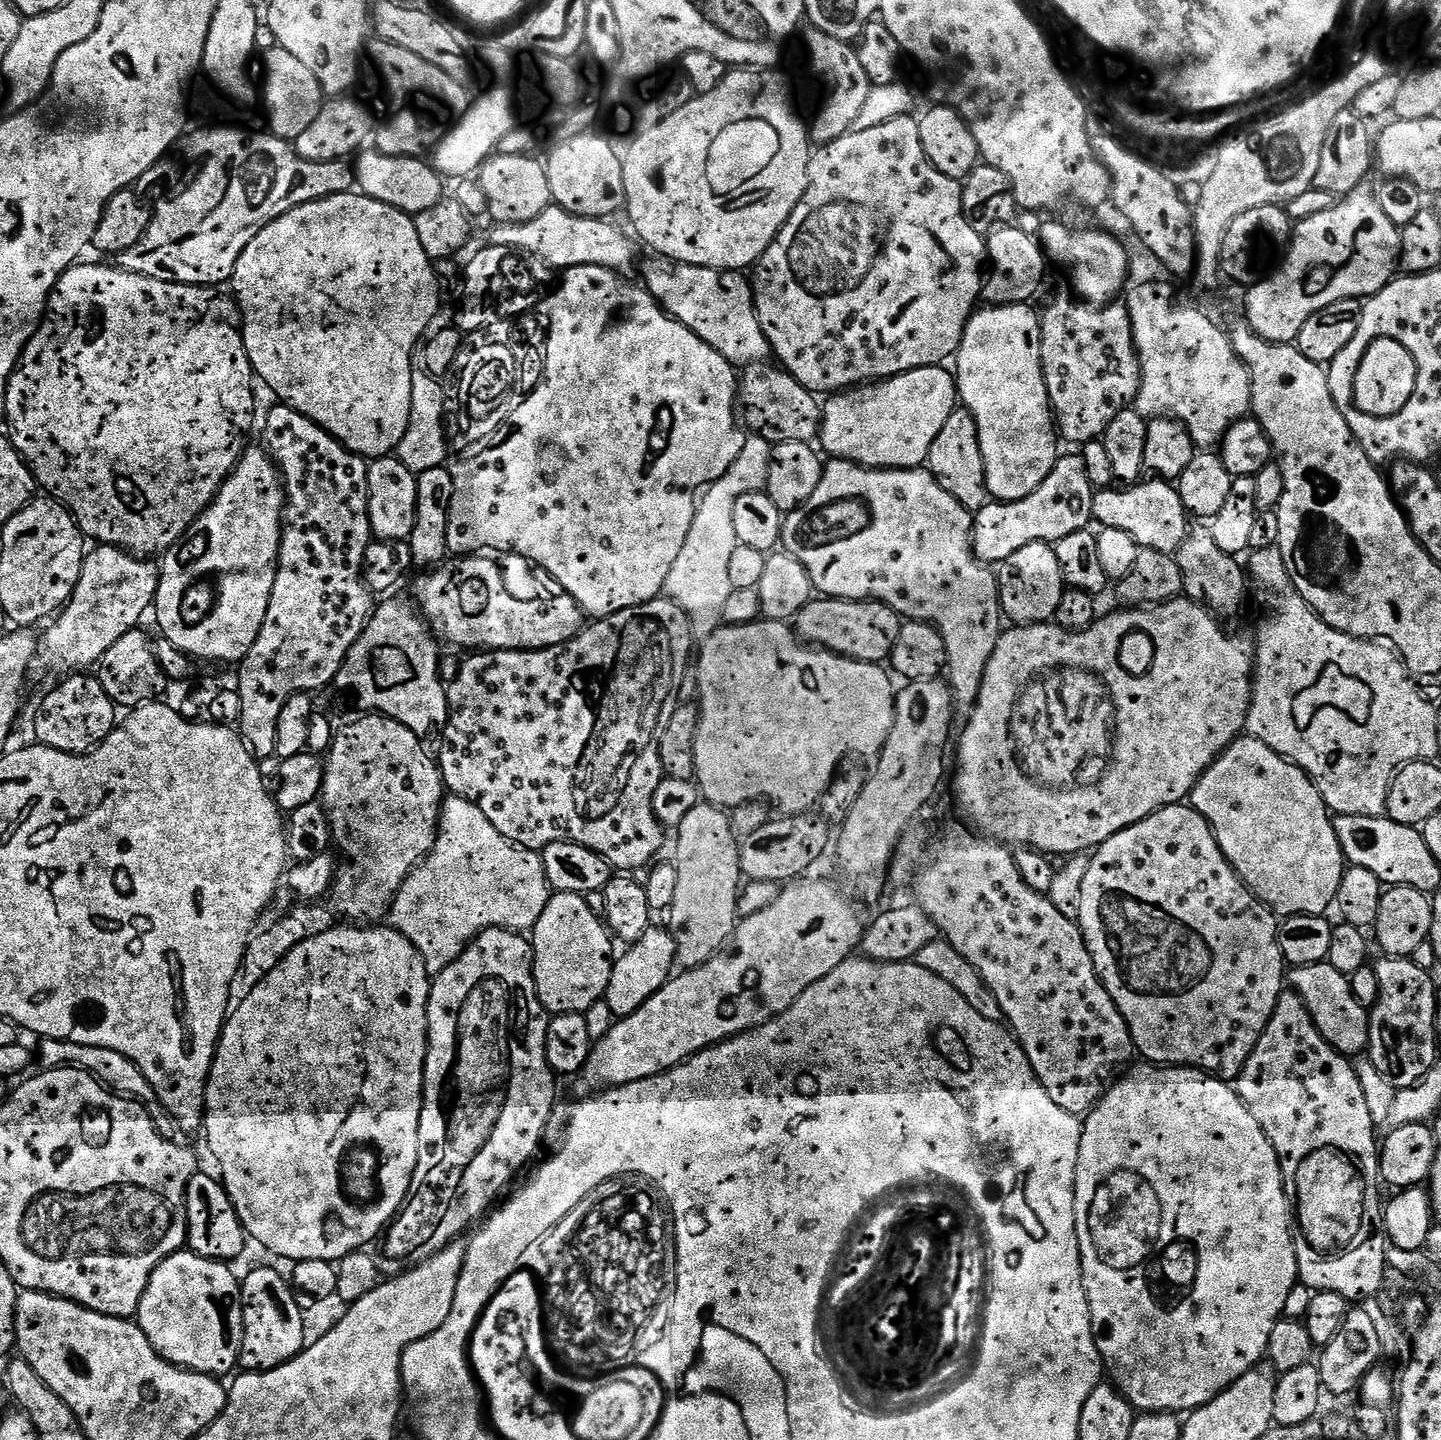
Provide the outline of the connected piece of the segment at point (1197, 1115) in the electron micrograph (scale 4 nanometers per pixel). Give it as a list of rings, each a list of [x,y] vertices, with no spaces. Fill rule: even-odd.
[[[1144,1066],[1148,1068],[1136,1068],[1132,1073],[1121,1075],[1120,1079],[1108,1089],[1108,1092],[1100,1100],[1099,1104],[1083,1117],[1082,1131],[1080,1134],[1080,1149],[1078,1150],[1078,1166],[1076,1167],[1076,1197],[1074,1198],[1074,1214],[1076,1215],[1076,1233],[1080,1243],[1080,1261],[1082,1262],[1082,1278],[1086,1286],[1086,1298],[1092,1315],[1092,1332],[1096,1335],[1096,1345],[1100,1356],[1104,1359],[1104,1367],[1111,1383],[1132,1404],[1133,1409],[1141,1413],[1146,1412],[1170,1412],[1175,1414],[1187,1414],[1195,1412],[1206,1402],[1210,1402],[1218,1394],[1222,1394],[1242,1374],[1246,1374],[1256,1364],[1265,1359],[1270,1334],[1274,1326],[1285,1315],[1284,1307],[1288,1304],[1288,1295],[1292,1287],[1297,1287],[1298,1277],[1296,1268],[1296,1254],[1294,1239],[1294,1209],[1290,1203],[1290,1197],[1284,1190],[1284,1175],[1280,1169],[1280,1159],[1258,1118],[1250,1114],[1250,1110],[1242,1102],[1242,1098],[1236,1093],[1231,1083],[1225,1082],[1199,1068],[1187,1066]]]

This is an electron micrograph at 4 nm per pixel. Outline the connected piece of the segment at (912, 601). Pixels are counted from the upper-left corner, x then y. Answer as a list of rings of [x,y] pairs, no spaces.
[[[829,459],[824,466],[822,482],[818,482],[818,487],[810,498],[802,506],[798,506],[793,512],[787,513],[784,517],[780,542],[783,551],[789,552],[802,566],[806,566],[806,574],[810,574],[810,582],[813,589],[821,597],[834,600],[877,600],[879,604],[885,604],[894,609],[896,613],[905,621],[920,620],[923,624],[932,624],[940,631],[942,638],[946,642],[948,651],[948,666],[946,669],[946,679],[952,687],[952,702],[957,713],[971,713],[979,700],[982,690],[983,678],[986,668],[990,666],[990,656],[994,654],[994,646],[998,646],[998,638],[1002,631],[1002,609],[1000,606],[1000,581],[997,573],[987,564],[983,564],[976,557],[976,552],[972,548],[972,518],[973,513],[967,512],[932,476],[932,473],[923,467],[918,468],[863,468],[861,464],[852,464],[848,460]]]

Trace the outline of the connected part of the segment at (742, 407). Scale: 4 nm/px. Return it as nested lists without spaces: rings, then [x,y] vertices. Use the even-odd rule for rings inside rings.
[[[767,363],[745,367],[739,377],[738,412],[743,427],[751,435],[766,438],[773,446],[782,442],[806,444],[815,441],[820,434],[821,401],[810,389],[801,386],[790,373],[779,367],[768,367]]]

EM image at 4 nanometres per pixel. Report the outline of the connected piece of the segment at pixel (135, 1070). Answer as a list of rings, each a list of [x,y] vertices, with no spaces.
[[[41,1039],[39,1044],[38,1060],[39,1063],[40,1060],[44,1063],[41,1065],[45,1069],[71,1066],[82,1068],[85,1072],[91,1072],[101,1084],[111,1088],[113,1092],[144,1105],[145,1110],[152,1116],[158,1134],[162,1134],[162,1138],[175,1141],[181,1139],[182,1133],[178,1122],[168,1113],[166,1106],[162,1106],[162,1102],[158,1098],[158,1094],[150,1086],[146,1074],[142,1074],[142,1070],[138,1066],[134,1066],[134,1062],[130,1062],[130,1058],[126,1058],[126,1054],[118,1054],[118,1050],[106,1050],[105,1048],[82,1046],[81,1044],[67,1044],[65,1040]]]

